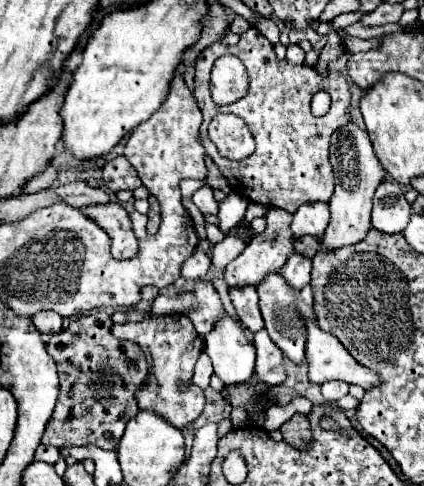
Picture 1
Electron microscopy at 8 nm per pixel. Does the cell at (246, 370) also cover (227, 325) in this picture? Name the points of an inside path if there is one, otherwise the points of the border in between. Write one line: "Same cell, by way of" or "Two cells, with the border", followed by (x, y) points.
Same cell, by way of (234, 348)

